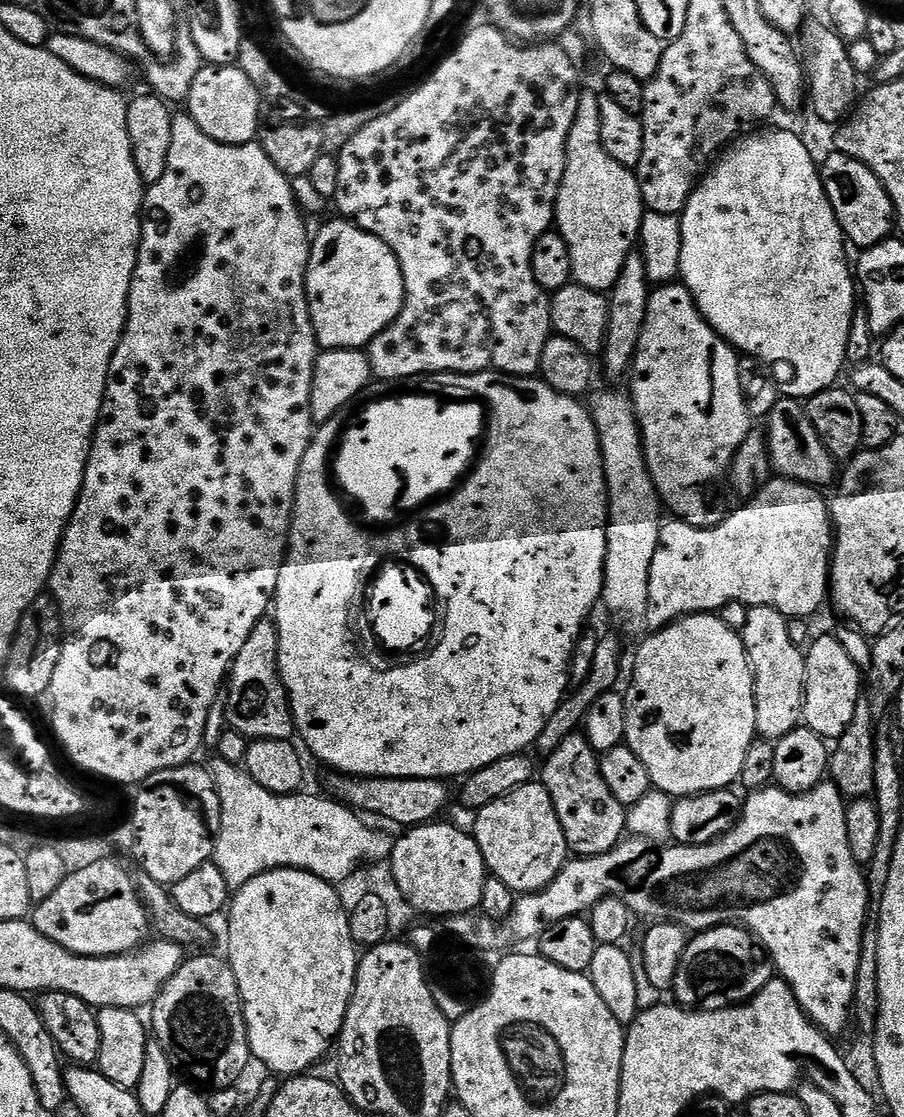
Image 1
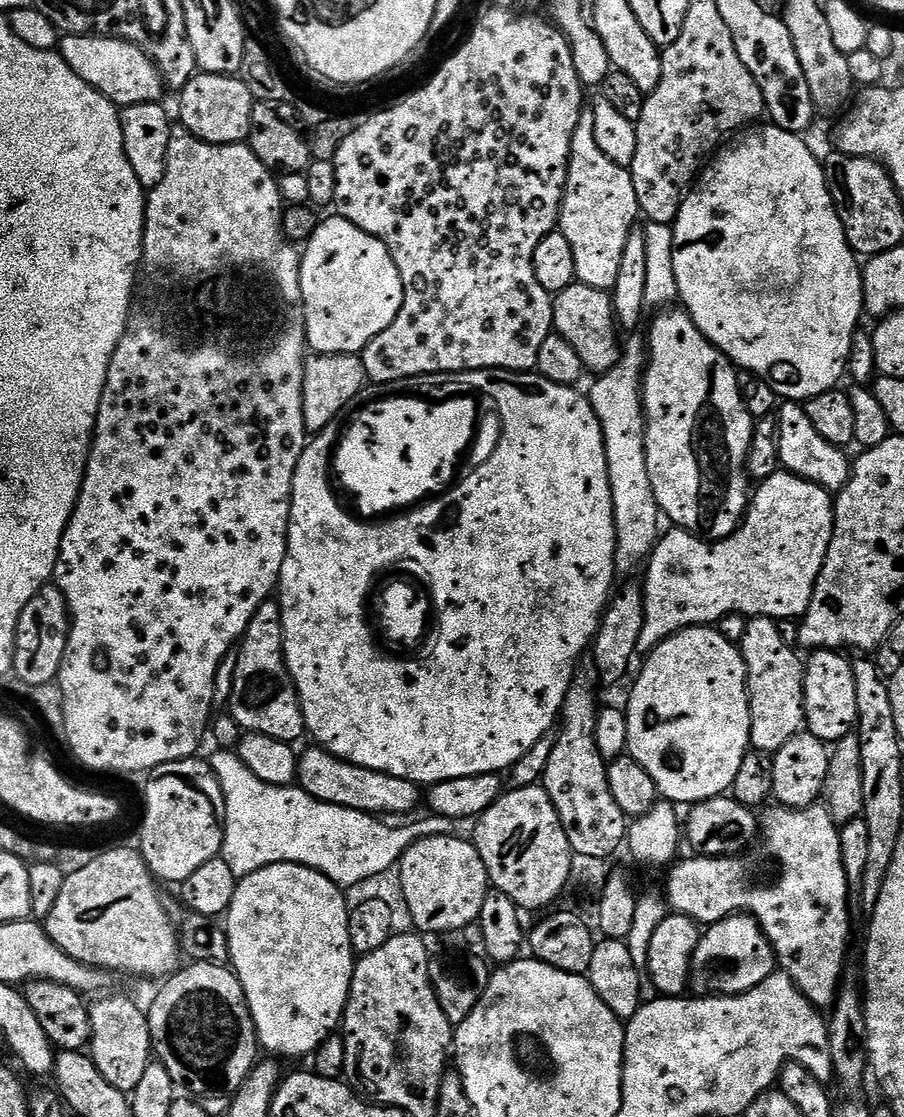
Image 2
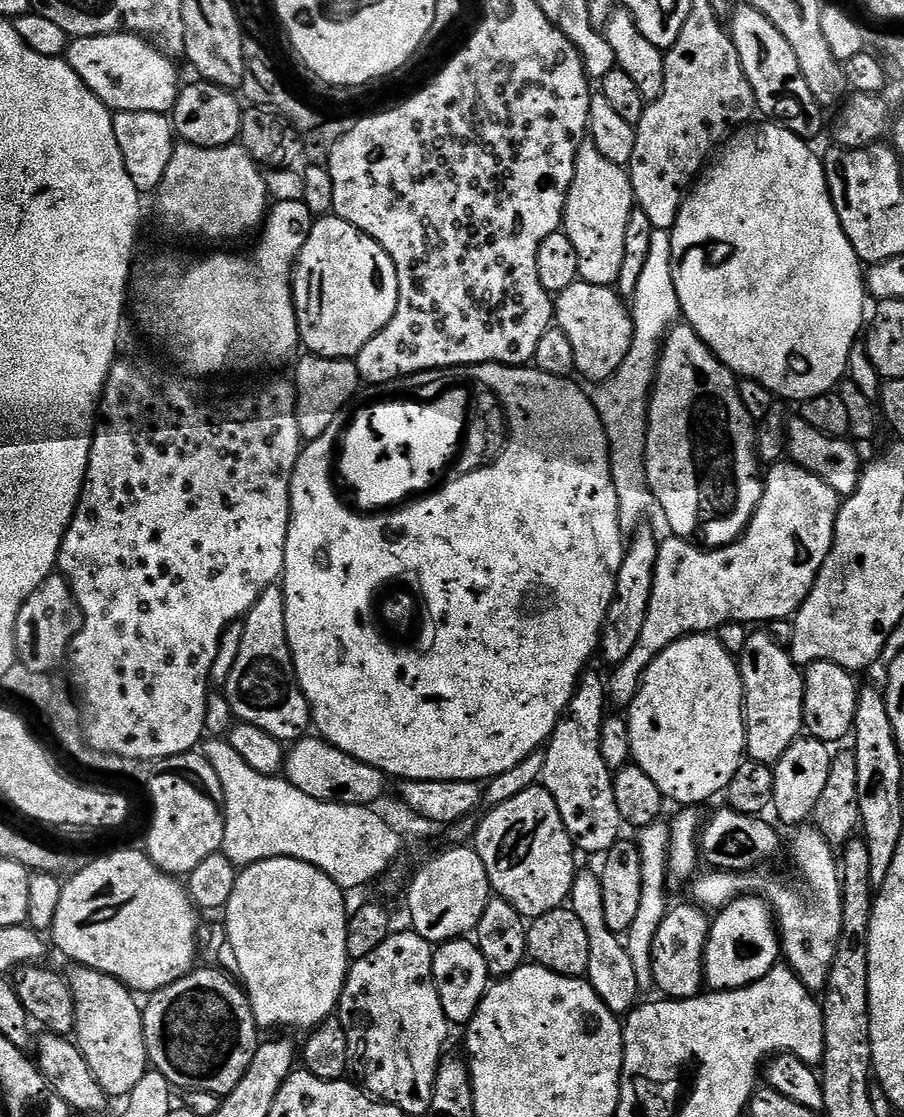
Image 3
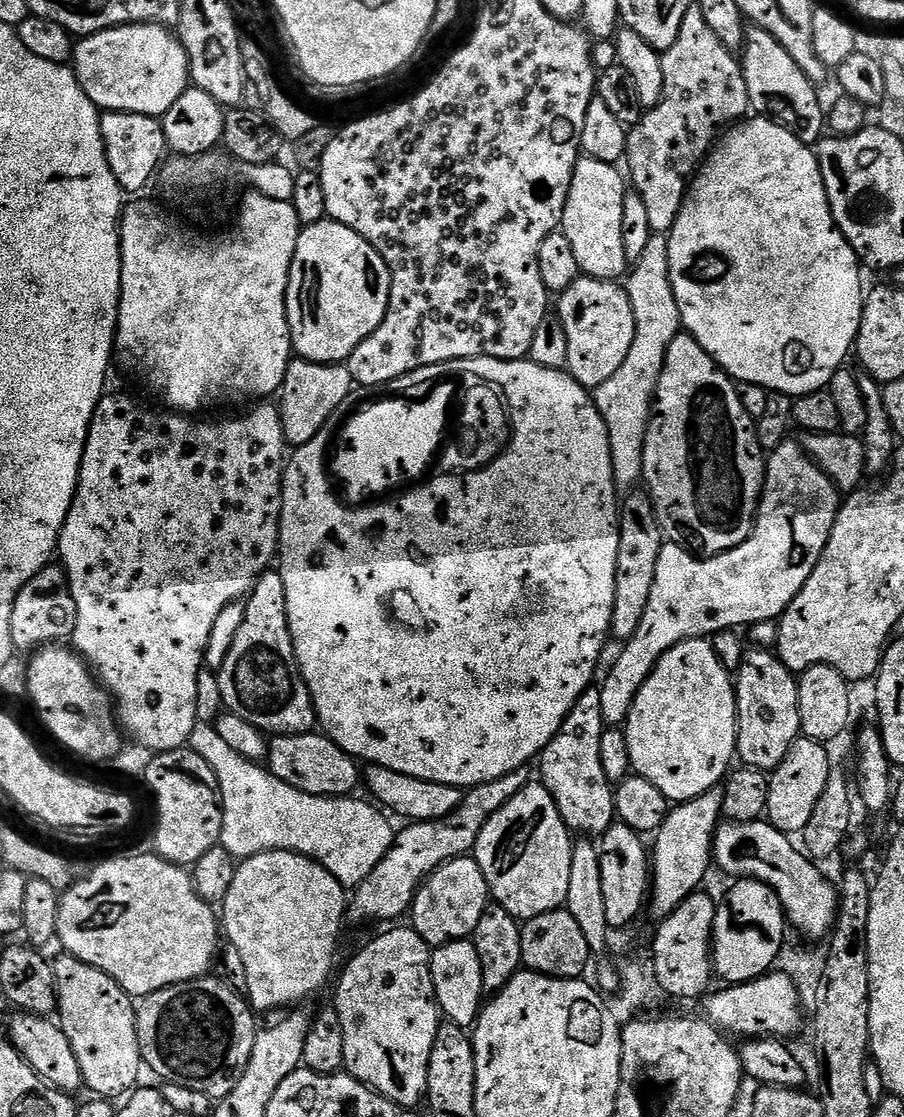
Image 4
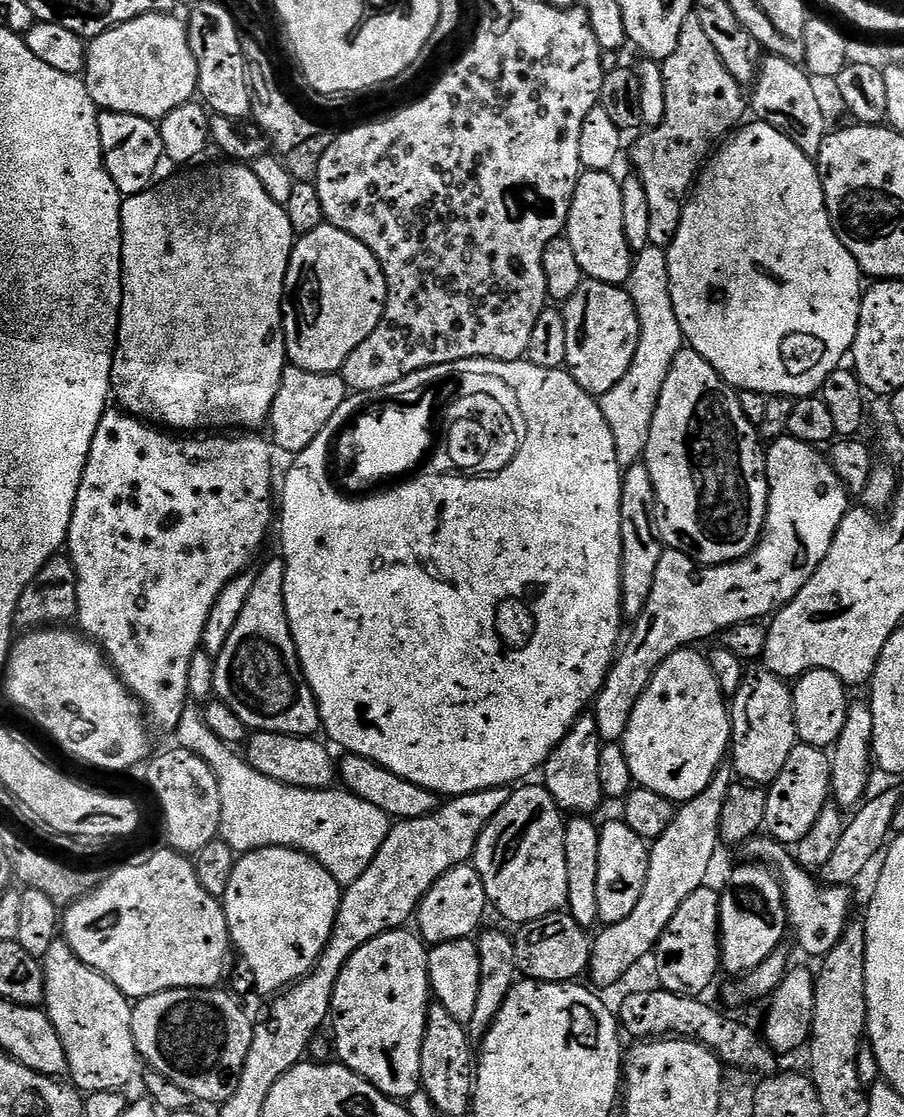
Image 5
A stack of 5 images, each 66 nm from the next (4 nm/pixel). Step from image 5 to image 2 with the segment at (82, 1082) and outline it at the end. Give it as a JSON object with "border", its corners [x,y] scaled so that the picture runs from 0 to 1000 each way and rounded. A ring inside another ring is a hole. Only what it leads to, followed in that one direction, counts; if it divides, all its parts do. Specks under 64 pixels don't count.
{"border":[[[112,891],[107,894],[112,895],[97,903],[102,919],[100,944],[113,965],[117,965],[122,972],[131,972],[131,976],[145,979],[150,977],[153,969],[157,969],[162,954],[170,949],[164,908],[158,902],[154,902],[148,896],[140,895],[137,892],[119,891]]]}

